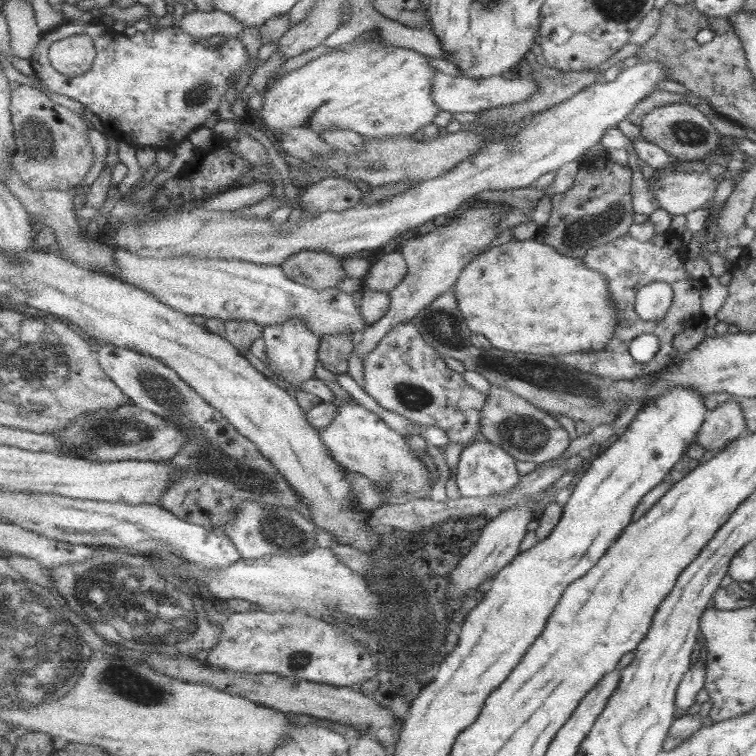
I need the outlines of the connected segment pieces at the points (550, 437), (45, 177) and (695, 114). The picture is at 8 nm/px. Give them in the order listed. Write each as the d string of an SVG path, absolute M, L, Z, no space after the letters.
M493 385L490 395L481 420L487 440L503 446L519 460L537 464L560 459L571 448L573 440L570 432L548 411L534 406L509 388Z
M22 85L13 91L12 112L16 125L16 154L13 164L20 176L38 191L63 190L82 185L94 166L94 148L88 139L84 117L54 102L42 89Z
M670 103L653 108L641 122L641 134L678 161L711 160L720 149L720 134L707 116L690 104Z

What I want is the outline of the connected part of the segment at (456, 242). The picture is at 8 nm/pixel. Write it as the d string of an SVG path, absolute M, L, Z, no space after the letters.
M473 200L469 205L470 209L453 218L451 224L439 227L432 233L428 232L425 236L402 242L399 249L408 262L408 277L391 292L390 312L382 320L366 328L363 341L355 349L363 362L384 341L384 338L392 333L395 326L414 320L443 294L454 289L459 282L460 274L499 237L496 228L500 226L502 216L509 213L510 204Z

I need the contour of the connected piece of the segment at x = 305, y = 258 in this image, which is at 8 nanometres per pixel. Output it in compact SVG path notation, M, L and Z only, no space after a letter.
M306 250L288 258L283 270L295 282L326 290L338 286L348 277L348 272L338 255Z

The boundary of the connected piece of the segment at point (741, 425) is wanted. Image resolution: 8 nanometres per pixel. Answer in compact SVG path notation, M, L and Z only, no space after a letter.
M733 397L707 411L694 442L705 450L722 451L731 441L743 436L746 428L742 407Z

